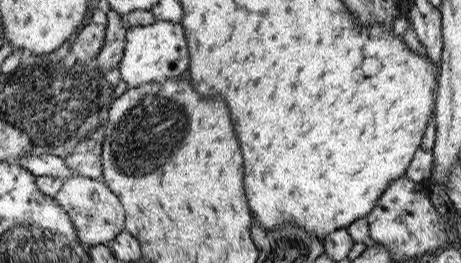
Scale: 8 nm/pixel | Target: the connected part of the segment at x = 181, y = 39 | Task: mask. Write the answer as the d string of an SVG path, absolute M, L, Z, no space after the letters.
M154 21L146 26L126 26L123 55L117 65L120 80L126 83L126 90L143 84L178 78L186 68L189 68L189 54L182 25Z

